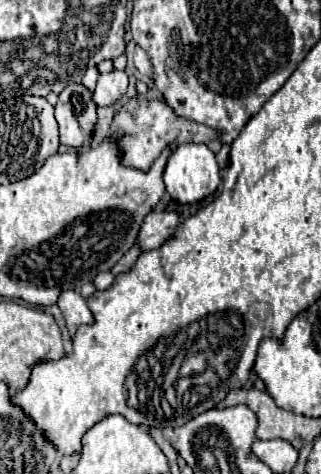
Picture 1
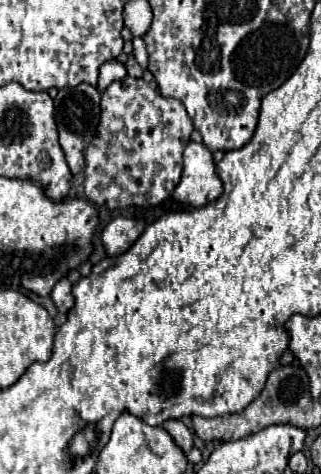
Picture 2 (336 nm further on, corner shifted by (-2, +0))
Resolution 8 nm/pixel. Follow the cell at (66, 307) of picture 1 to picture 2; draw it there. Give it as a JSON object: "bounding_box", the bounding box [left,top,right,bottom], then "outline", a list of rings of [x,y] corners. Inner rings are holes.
{"bounding_box":[50,278,74,314],"outline":[[[68,278],[58,280],[58,284],[54,284],[54,288],[52,288],[50,296],[52,296],[58,312],[62,312],[62,314],[66,314],[74,306],[74,296],[70,290],[72,290],[72,284],[68,282]]]}

